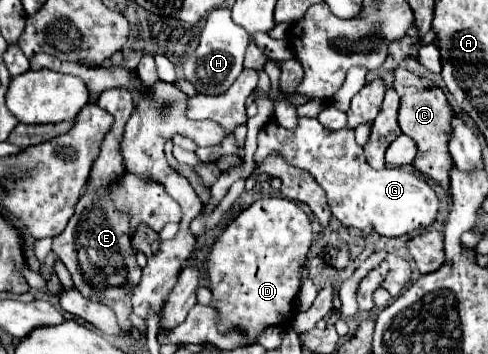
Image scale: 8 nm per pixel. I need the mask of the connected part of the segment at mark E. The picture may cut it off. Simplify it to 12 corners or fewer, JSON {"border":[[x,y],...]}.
{"border":[[131,90],[99,106],[115,118],[85,196],[53,252],[85,298],[109,306],[127,334],[141,268],[129,218],[109,198]]}

